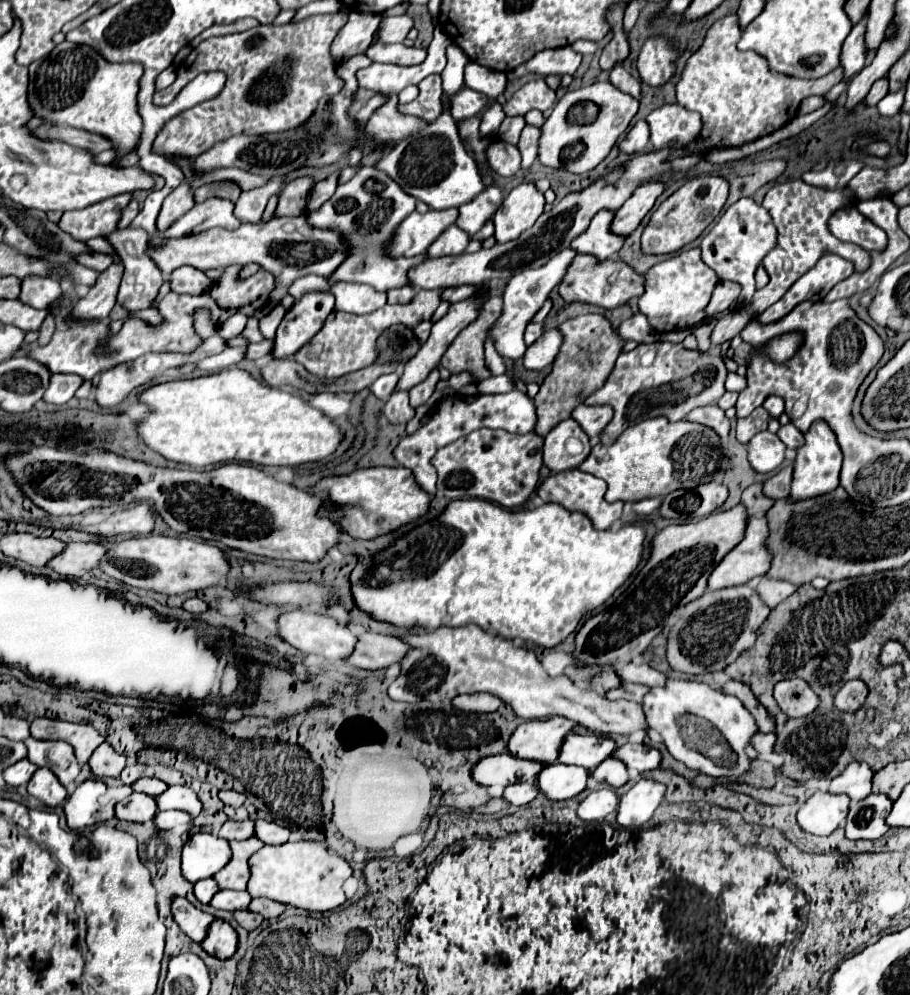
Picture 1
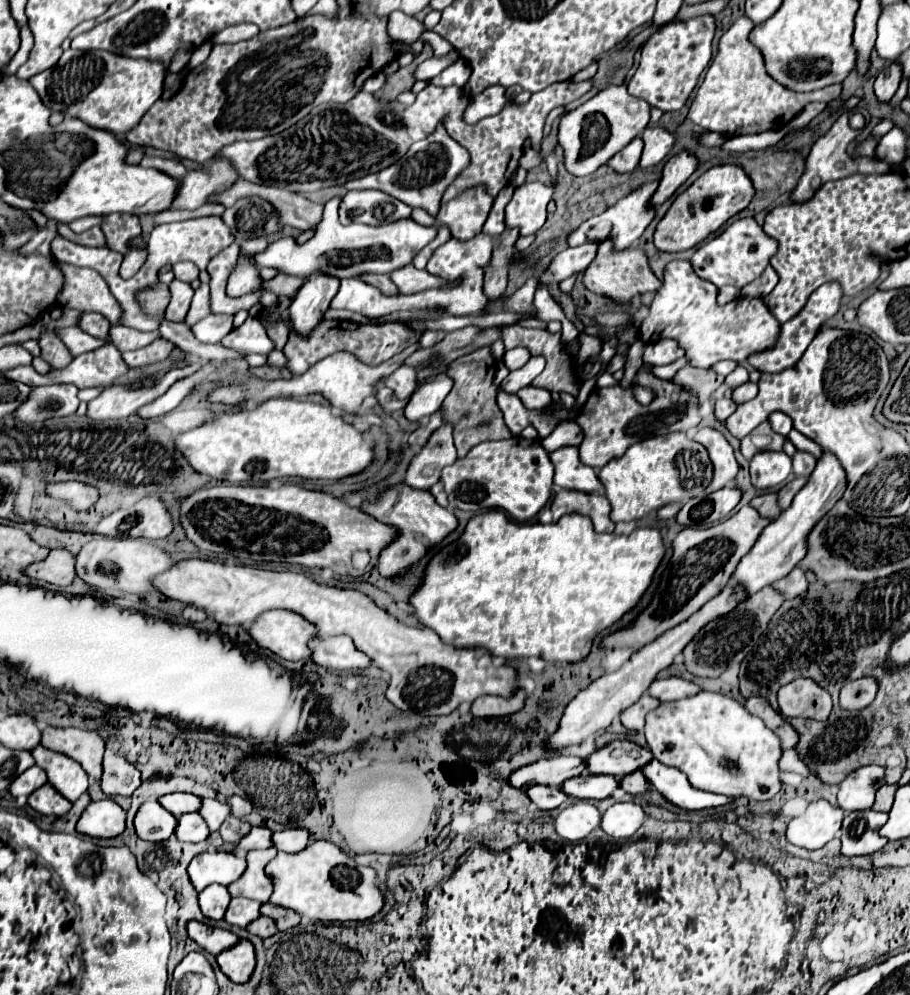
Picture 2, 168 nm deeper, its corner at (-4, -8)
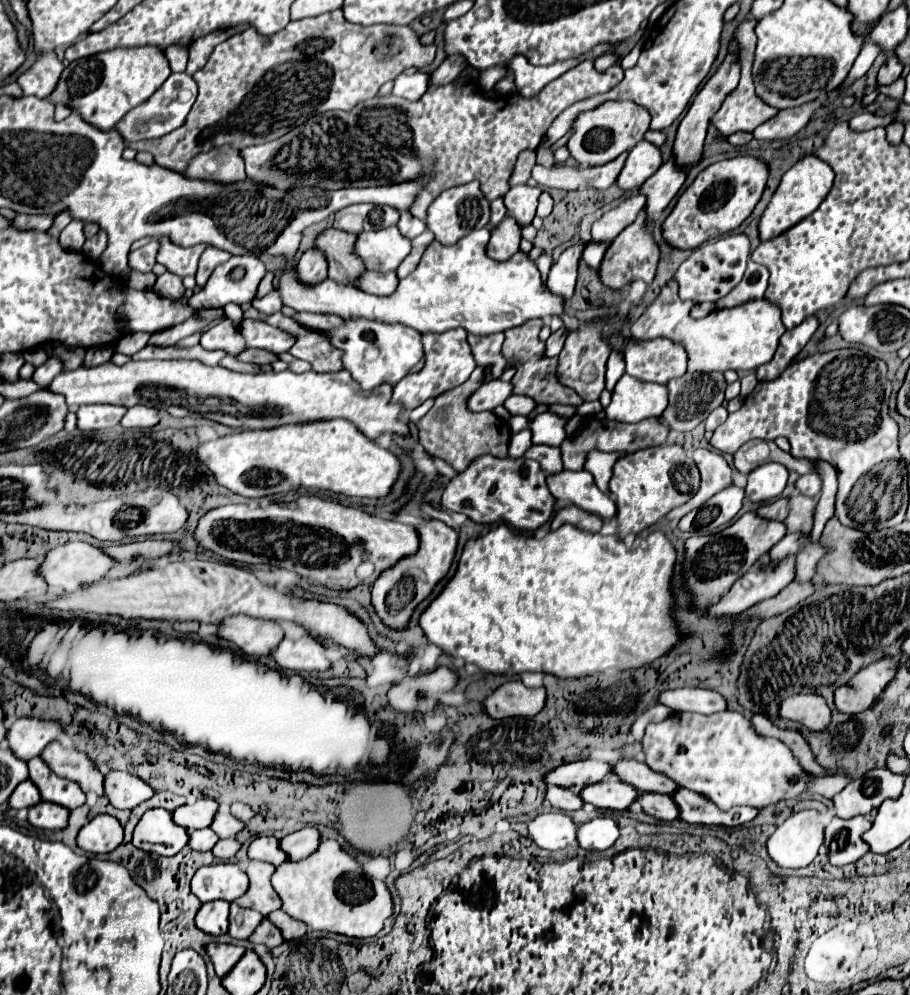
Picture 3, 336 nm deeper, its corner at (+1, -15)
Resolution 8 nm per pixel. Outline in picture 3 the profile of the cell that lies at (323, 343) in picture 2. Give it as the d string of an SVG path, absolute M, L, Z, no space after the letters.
M254 306L244 310L244 318L252 318L252 320L264 320L272 326L278 326L286 332L292 332L296 336L296 344L292 346L290 354L306 360L312 364L314 372L336 372L342 370L342 354L340 350L336 350L332 344L328 344L328 338L322 332L316 330L308 330L296 322L292 322L292 318L284 316L282 312L274 312L270 316L260 314Z

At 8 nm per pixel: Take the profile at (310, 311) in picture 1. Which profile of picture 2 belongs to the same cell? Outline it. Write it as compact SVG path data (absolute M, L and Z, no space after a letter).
M309 277L305 285L297 291L297 297L289 305L289 323L299 337L309 337L311 331L325 319L329 303L339 291L339 281L335 277Z

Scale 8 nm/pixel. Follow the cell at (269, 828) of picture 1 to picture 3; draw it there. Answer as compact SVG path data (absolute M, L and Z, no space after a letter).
M306 826L280 840L280 848L284 848L284 852L288 852L290 860L306 858L306 856L314 854L318 846L320 846L320 832L312 826Z

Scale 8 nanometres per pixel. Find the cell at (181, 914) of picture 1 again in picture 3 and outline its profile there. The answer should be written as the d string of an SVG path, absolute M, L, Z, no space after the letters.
M208 944L206 952L212 958L218 978L224 978L236 966L236 962L242 958L242 954L246 950L242 946L234 946L234 944Z

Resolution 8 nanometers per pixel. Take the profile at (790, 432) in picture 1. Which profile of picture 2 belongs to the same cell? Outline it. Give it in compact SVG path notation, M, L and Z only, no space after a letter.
M795 451L795 455L793 455L793 473L795 475L811 475L811 471L813 471L813 467L815 467L815 457L811 455L811 453L807 453L807 451Z

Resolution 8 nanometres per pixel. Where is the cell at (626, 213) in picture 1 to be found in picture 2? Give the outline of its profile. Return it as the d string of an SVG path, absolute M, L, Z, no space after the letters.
M681 153L681 155L671 157L663 169L663 177L661 177L657 191L649 199L649 205L659 207L661 203L665 203L677 191L677 187L683 185L691 177L695 167L697 167L697 161L689 153Z

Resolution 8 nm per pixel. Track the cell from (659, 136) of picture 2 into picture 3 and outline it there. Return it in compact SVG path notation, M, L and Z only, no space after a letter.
M642 140L630 150L626 164L616 180L616 186L622 188L624 192L640 190L640 186L660 168L660 162L662 162L660 148Z

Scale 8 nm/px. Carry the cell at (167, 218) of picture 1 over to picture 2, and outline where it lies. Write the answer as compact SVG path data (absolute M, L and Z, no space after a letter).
M209 161L201 171L189 171L181 191L173 199L171 209L197 209L207 201L207 195L233 183L239 175L227 161Z

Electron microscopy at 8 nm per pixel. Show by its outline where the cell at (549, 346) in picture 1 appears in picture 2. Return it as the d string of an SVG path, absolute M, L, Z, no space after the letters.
M531 357L521 369L511 371L507 375L507 379L503 381L503 389L509 393L517 393L519 389L531 385L531 381L541 373L541 369L545 369L545 357Z

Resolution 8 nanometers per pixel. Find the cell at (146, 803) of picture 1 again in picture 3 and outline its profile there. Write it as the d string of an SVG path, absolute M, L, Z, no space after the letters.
M154 808L148 810L134 830L134 846L160 856L174 856L188 844L188 830L174 824L172 814Z

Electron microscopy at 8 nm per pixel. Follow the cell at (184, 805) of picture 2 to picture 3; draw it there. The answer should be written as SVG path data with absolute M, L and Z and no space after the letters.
M204 798L204 800L196 800L192 804L184 804L176 808L172 818L176 820L176 824L180 824L186 830L200 830L212 824L216 812L218 812L218 802Z

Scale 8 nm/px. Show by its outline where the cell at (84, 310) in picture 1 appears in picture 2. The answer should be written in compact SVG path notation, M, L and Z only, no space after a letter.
M131 249L131 251L125 255L123 263L121 263L119 275L121 275L123 279L131 279L131 277L141 269L141 265L145 263L145 257L147 257L147 249L145 249L145 251Z

